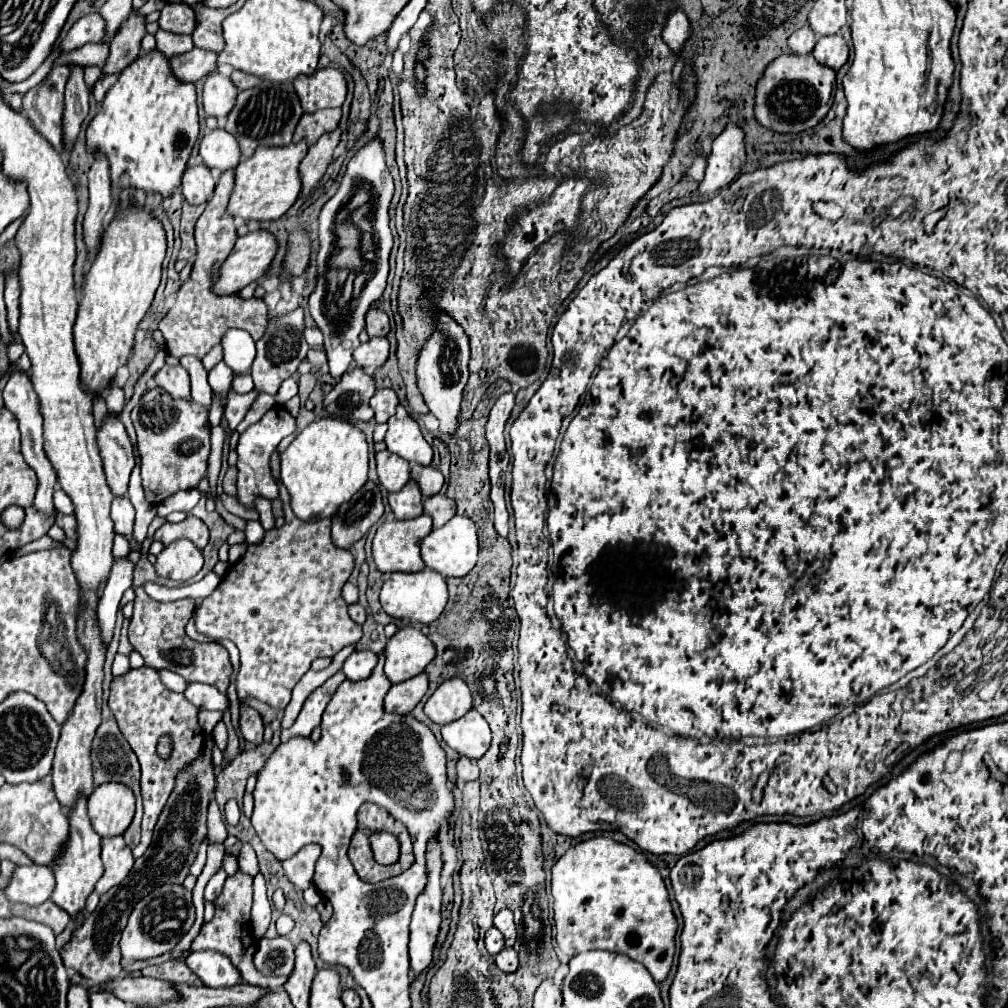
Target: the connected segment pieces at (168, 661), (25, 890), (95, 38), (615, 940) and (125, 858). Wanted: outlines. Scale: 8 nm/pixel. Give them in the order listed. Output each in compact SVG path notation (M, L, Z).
M135 588L135 610L129 624L129 642L145 658L149 668L167 668L187 682L203 682L215 686L219 692L227 694L231 684L233 666L229 662L229 652L217 642L195 642L185 634L185 626L195 610L193 598L183 598L175 602L157 602L149 598L143 588Z
M39 864L17 866L13 870L11 882L3 888L3 892L11 902L39 906L49 900L53 892L53 872Z
M93 12L93 14L87 14L87 16L79 18L71 26L67 36L59 44L59 50L61 50L61 54L67 54L75 48L81 48L83 44L101 42L103 36L105 36L105 20L101 20L101 16L97 12Z
M595 836L571 846L551 874L555 940L567 956L597 948L627 954L641 962L655 982L665 980L675 954L677 920L657 868L639 850L609 836Z
M113 836L113 838L103 838L101 860L105 866L105 874L95 884L95 892L99 896L105 894L111 886L119 884L129 874L133 866L133 854L125 844L123 836Z

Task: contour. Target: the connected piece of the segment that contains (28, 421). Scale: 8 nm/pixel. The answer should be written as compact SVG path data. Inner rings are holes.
M15 370L9 374L9 380L7 380L7 386L3 390L3 400L5 400L5 406L7 410L11 410L17 420L19 420L19 430L21 430L21 452L25 456L25 462L35 470L37 478L39 478L39 486L37 486L37 494L35 494L35 508L45 514L45 516L51 516L55 512L55 506L53 506L53 492L55 492L55 484L57 484L57 476L55 476L55 470L49 462L49 458L45 456L45 450L43 450L43 418L39 414L39 400L37 400L37 394L33 392L33 386L31 386L31 378L27 372L21 372L21 370Z

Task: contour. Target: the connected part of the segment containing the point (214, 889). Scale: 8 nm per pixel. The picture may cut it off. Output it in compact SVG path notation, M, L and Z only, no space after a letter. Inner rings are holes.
M219 868L219 870L215 872L215 876L213 876L213 878L207 882L207 886L205 886L205 900L211 900L211 902L213 902L213 900L221 894L221 888L223 888L225 878L227 878L225 870Z

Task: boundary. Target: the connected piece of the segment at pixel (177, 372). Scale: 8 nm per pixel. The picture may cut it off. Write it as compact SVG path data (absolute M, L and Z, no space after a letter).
M167 364L155 374L155 382L159 388L167 390L173 398L181 400L191 400L191 384L189 384L189 374L183 366L173 366L169 368Z

